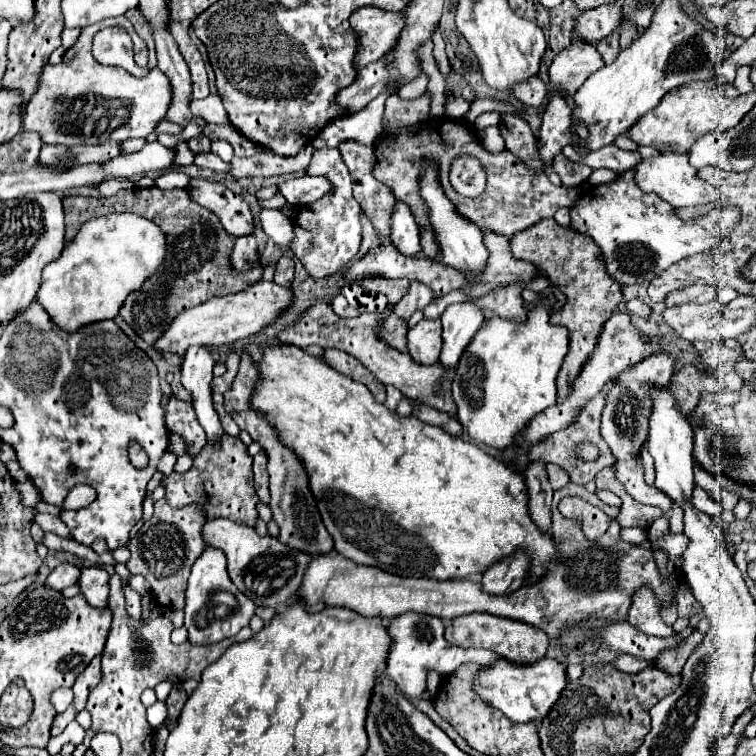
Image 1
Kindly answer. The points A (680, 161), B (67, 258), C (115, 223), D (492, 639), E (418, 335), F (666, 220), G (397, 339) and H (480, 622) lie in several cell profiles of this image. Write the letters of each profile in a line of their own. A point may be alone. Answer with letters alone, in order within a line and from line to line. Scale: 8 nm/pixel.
A
B C
D H
E
F
G

